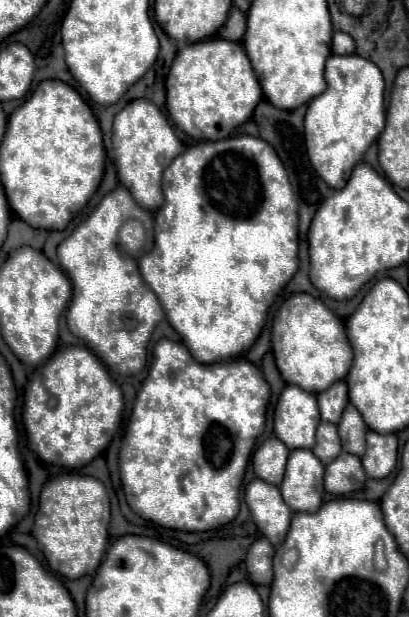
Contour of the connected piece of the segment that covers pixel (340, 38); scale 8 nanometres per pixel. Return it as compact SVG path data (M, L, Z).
M335 32L333 42L331 42L331 50L335 54L353 54L355 52L355 42L353 42L353 38L349 34Z

